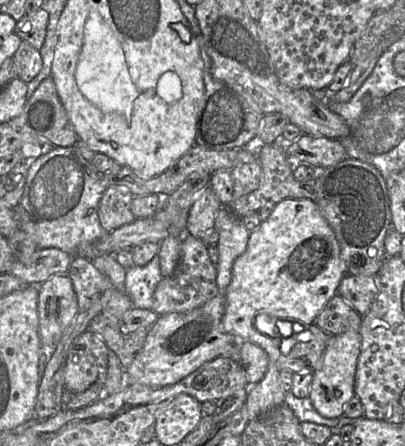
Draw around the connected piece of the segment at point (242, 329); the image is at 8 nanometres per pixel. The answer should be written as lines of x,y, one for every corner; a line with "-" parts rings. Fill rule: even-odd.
285,199
278,203
269,216
250,233
247,249
239,256
232,268
232,279
226,290
225,312
221,321
226,333
236,336
240,341
250,341
261,347
268,355
269,363
263,379
249,387
245,407
249,419
257,418
272,408
281,405
285,400
277,361
280,351
280,324
276,331
263,331
259,325
259,317
264,315
274,318
279,323
294,325
294,333
315,322
318,314
336,294
342,278
346,275
346,265
340,253
339,242
322,215
318,205
310,199

